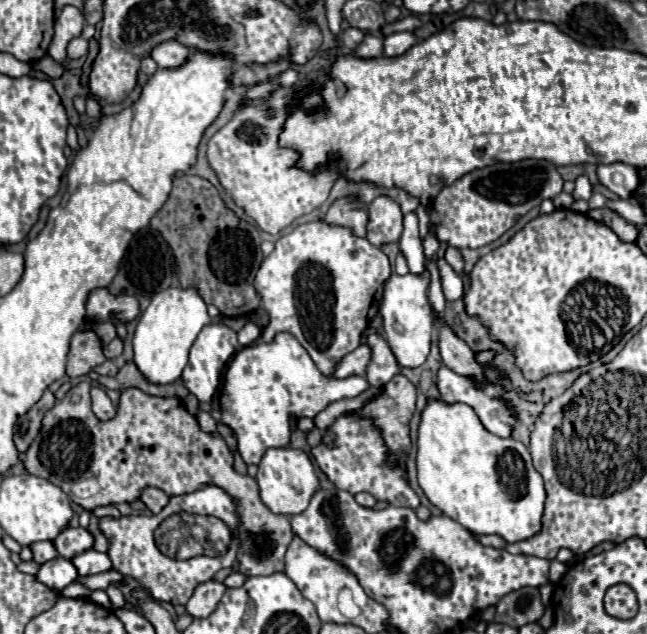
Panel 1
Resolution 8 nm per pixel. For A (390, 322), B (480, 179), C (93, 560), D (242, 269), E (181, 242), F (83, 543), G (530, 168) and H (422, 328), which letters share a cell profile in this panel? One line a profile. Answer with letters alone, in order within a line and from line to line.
A H
B G
C
D E
F

